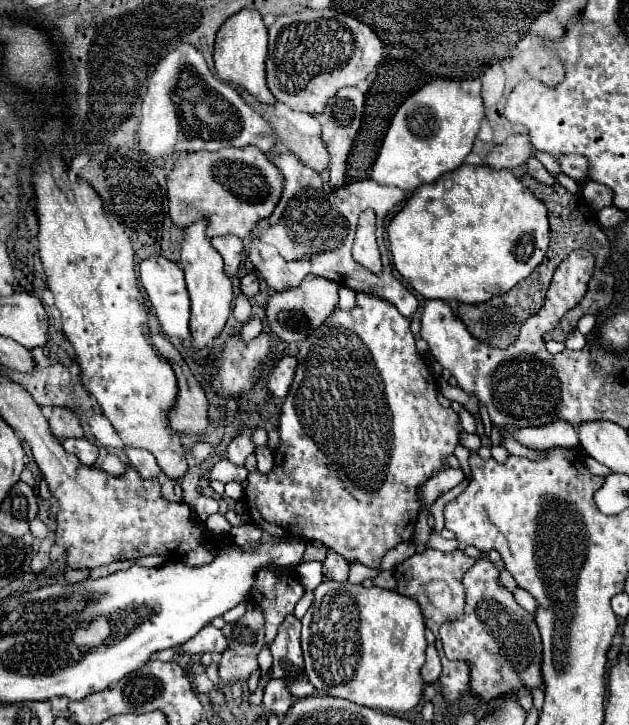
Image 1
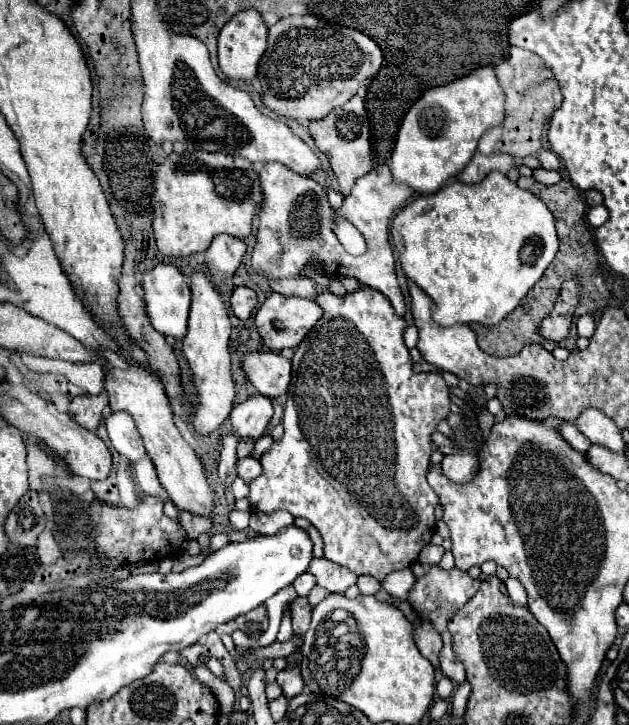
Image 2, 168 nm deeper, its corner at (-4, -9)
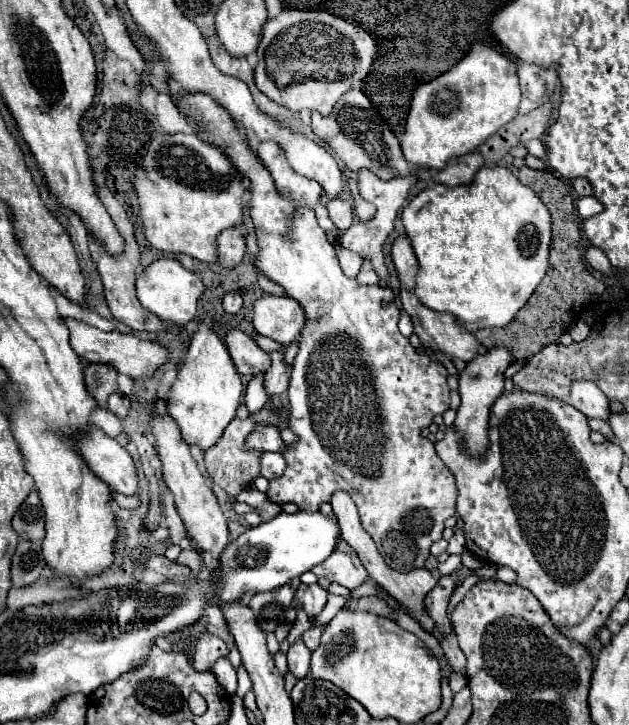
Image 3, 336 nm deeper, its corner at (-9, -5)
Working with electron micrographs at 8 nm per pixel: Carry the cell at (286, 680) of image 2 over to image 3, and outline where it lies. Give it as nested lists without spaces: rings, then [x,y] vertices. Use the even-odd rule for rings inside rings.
[[[302,637],[296,639],[288,649],[288,669],[296,679],[302,679],[310,671],[310,649],[302,643]]]

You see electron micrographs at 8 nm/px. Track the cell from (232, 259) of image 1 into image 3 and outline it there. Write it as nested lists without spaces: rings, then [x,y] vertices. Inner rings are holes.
[[[232,227],[232,229],[226,229],[220,233],[218,253],[220,253],[218,265],[222,265],[222,267],[230,269],[230,267],[236,267],[242,263],[242,257],[246,253],[246,241],[244,241],[244,235],[240,233],[240,229]]]

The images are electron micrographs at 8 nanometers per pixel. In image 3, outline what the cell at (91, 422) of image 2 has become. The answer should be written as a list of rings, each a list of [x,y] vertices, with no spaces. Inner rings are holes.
[[[90,363],[86,367],[84,379],[86,379],[90,395],[98,401],[100,409],[106,409],[108,395],[118,389],[116,377],[118,377],[118,371],[114,367],[110,367],[108,363]]]

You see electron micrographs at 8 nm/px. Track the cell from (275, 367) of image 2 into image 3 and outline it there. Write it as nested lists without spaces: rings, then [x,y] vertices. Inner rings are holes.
[[[228,329],[224,337],[224,345],[228,349],[228,355],[242,375],[256,375],[258,371],[266,371],[270,367],[270,357],[266,351],[262,351],[256,341],[252,341],[248,335],[244,335],[238,329]]]

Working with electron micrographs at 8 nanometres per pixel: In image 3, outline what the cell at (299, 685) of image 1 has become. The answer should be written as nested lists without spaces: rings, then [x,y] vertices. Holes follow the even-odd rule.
[[[314,583],[314,585],[300,585],[296,589],[296,601],[298,601],[298,605],[302,605],[302,609],[308,615],[318,615],[324,609],[326,595],[328,595],[328,591],[322,589],[318,583]]]

